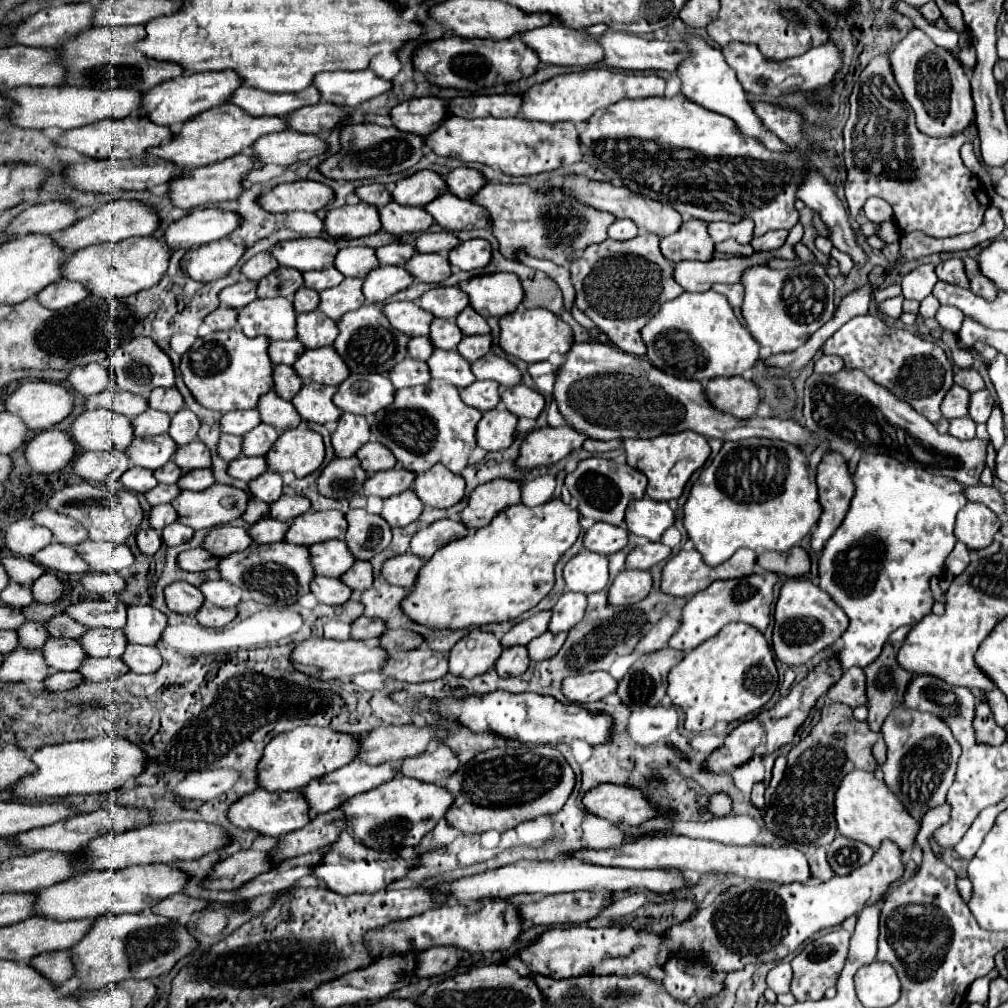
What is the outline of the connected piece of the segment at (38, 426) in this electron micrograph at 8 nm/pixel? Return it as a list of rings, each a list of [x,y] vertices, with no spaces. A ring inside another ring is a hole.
[[[29,381],[9,395],[5,407],[19,415],[31,431],[43,431],[61,423],[73,411],[73,395],[59,383]]]

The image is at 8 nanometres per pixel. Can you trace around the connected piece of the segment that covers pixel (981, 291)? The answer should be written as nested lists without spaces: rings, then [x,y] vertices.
[[[965,257],[963,263],[965,263],[967,277],[971,281],[971,291],[975,295],[981,295],[981,297],[985,297],[985,299],[991,301],[995,297],[995,293],[997,293],[997,287],[993,287],[993,283],[989,283],[989,279],[985,279],[985,275],[981,275],[981,271],[977,267],[977,259]]]

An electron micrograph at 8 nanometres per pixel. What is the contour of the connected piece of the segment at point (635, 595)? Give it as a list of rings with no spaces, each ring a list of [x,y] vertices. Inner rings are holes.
[[[625,569],[615,577],[609,589],[609,603],[611,605],[633,605],[645,599],[651,587],[653,587],[653,577],[649,571]]]

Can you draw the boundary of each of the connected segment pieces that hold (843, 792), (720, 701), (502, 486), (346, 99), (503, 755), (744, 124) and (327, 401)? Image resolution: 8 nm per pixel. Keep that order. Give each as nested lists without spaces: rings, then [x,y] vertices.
[[[851,771],[841,781],[841,787],[835,793],[835,821],[841,835],[857,839],[873,849],[877,849],[883,839],[889,839],[897,843],[901,851],[907,851],[915,845],[915,837],[921,829],[921,821],[913,819],[913,815],[901,807],[901,801],[889,791],[887,783],[875,779],[875,775],[867,771]]]
[[[729,623],[725,625],[713,639],[701,643],[693,651],[687,651],[681,663],[677,663],[669,671],[669,689],[667,695],[673,705],[685,711],[685,727],[689,731],[707,731],[719,721],[735,721],[745,717],[747,713],[763,707],[777,689],[777,669],[773,661],[773,653],[761,631],[749,627],[745,623]]]
[[[493,479],[479,485],[471,497],[469,505],[461,511],[461,521],[471,529],[481,529],[491,523],[491,519],[509,505],[519,503],[521,485],[515,479]]]
[[[371,69],[365,71],[335,71],[321,73],[313,81],[321,91],[321,99],[337,103],[349,109],[357,109],[365,101],[371,101],[377,95],[383,95],[393,89],[393,81],[375,75]]]
[[[517,745],[505,749],[487,749],[479,753],[477,757],[473,757],[471,763],[461,765],[459,771],[453,773],[451,779],[445,783],[445,787],[455,797],[451,809],[445,815],[449,825],[463,833],[485,833],[489,829],[503,833],[517,827],[521,821],[537,819],[547,813],[557,813],[573,793],[575,773],[565,757],[551,745]]]
[[[689,37],[687,43],[689,43],[689,47],[691,47],[691,55],[689,55],[689,59],[685,59],[685,61],[681,63],[681,67],[677,69],[677,75],[679,75],[679,79],[683,81],[683,95],[689,97],[691,101],[699,103],[701,107],[709,109],[709,111],[715,111],[715,113],[721,113],[721,115],[731,117],[731,119],[737,123],[737,127],[741,129],[743,135],[751,135],[751,137],[763,141],[765,147],[769,147],[771,151],[789,151],[789,147],[783,145],[773,133],[769,133],[769,131],[763,129],[759,117],[753,113],[753,109],[751,109],[751,105],[749,105],[747,93],[743,91],[741,83],[739,83],[737,77],[733,75],[733,69],[725,63],[721,51],[709,47],[709,45],[707,45],[703,39],[699,39],[699,37]]]
[[[305,381],[305,387],[293,397],[291,403],[297,407],[303,421],[313,421],[313,423],[337,421],[343,411],[333,403],[333,391],[337,389]]]

